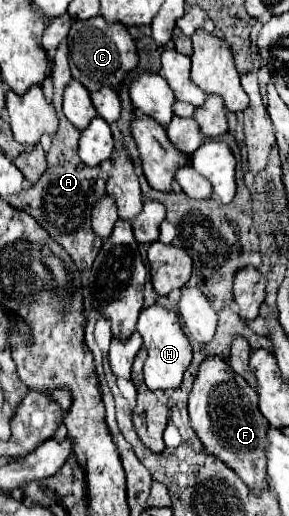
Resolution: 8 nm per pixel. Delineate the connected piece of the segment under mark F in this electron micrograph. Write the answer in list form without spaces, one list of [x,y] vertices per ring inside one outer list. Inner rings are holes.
[[[207,359],[189,393],[189,421],[203,443],[203,451],[231,467],[255,495],[267,487],[265,449],[269,431],[269,421],[263,419],[257,401],[257,391],[241,375],[235,375],[223,359]]]

